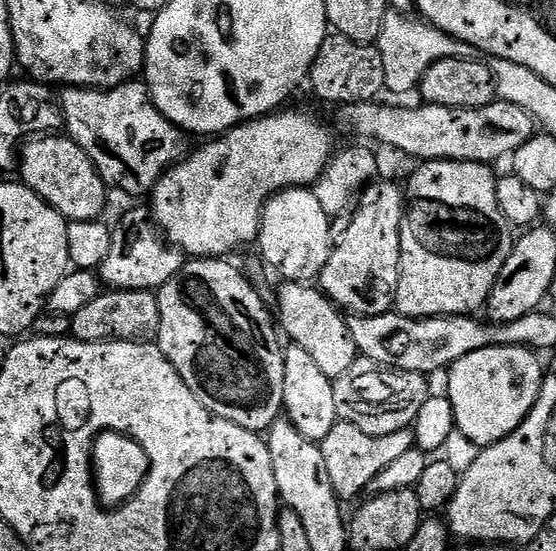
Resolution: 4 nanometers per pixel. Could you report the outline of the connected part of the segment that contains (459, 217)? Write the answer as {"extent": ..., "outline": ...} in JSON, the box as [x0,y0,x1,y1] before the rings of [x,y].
{"extent":[393,161,515,317],"outline":[[[423,161],[417,166],[418,170],[410,177],[410,182],[405,182],[404,196],[406,198],[406,211],[402,215],[402,230],[400,231],[400,263],[398,264],[398,286],[394,296],[393,312],[401,317],[464,317],[477,314],[485,306],[490,297],[492,287],[514,249],[515,238],[510,237],[512,227],[504,219],[500,211],[500,203],[496,203],[496,187],[498,177],[493,173],[489,164],[480,161]]]}

